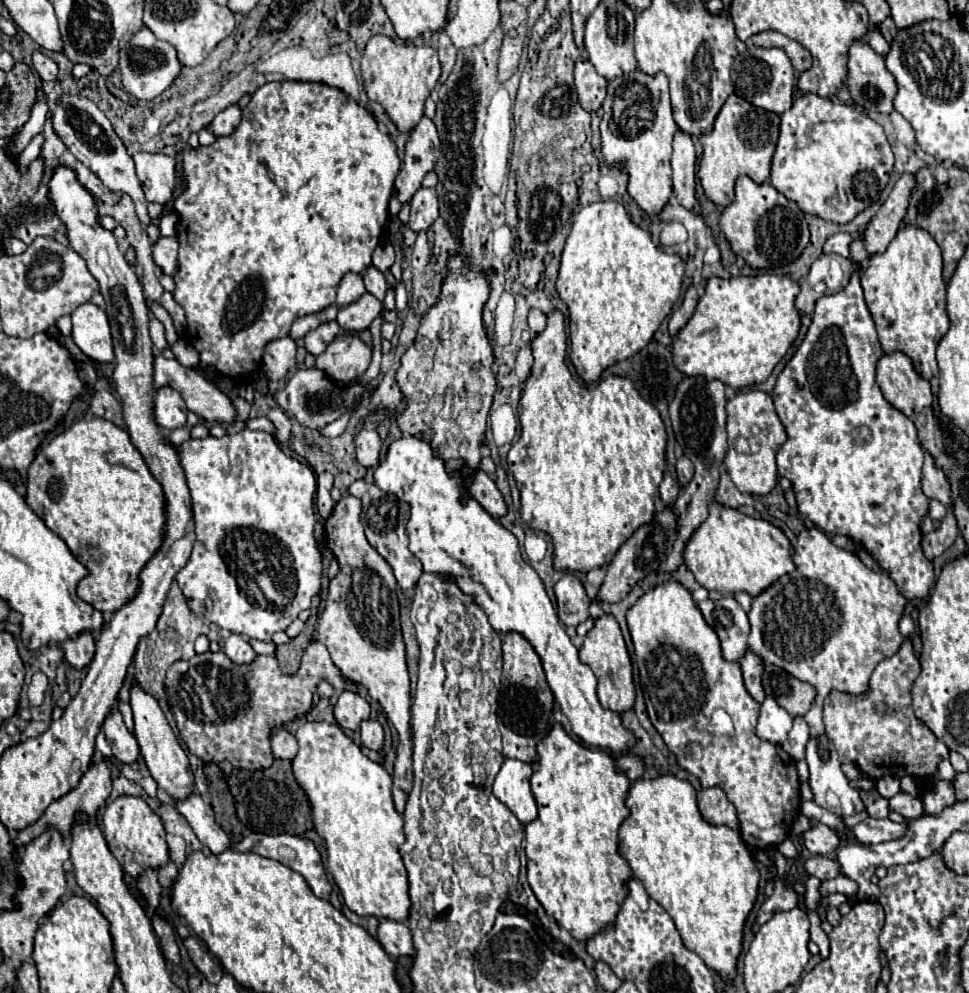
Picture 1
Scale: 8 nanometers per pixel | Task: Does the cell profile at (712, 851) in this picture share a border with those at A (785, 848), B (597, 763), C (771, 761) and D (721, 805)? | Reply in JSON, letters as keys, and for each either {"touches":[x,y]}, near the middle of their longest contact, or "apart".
{"A":"apart","B":{"touches":[619,835]},"C":{"touches":[742,838]},"D":{"touches":[707,820]}}

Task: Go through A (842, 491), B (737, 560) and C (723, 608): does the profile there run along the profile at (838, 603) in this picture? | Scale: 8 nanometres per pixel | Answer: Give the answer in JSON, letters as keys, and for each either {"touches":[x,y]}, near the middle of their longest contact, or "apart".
{"A":{"touches":[897,586]},"B":{"touches":[777,579]},"C":{"touches":[750,629]}}

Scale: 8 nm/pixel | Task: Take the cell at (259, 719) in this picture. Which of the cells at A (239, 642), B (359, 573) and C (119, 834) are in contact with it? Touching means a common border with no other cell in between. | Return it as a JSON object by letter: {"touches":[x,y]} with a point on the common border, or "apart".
{"A":{"touches":[234,662]},"B":{"touches":[333,662]},"C":"apart"}

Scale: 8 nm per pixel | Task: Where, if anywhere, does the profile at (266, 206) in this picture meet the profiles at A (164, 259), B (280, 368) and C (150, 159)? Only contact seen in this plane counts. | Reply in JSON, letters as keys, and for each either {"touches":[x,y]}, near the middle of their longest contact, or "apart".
{"A":{"touches":[177,256]},"B":{"touches":[265,345]},"C":{"touches":[181,179]}}

